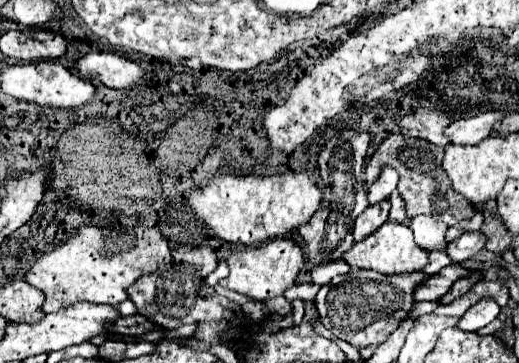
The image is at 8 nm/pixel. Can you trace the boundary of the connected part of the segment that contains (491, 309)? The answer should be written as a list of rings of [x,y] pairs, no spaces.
[[[480,299],[476,305],[472,305],[464,313],[464,317],[460,319],[460,323],[456,327],[462,331],[478,331],[484,325],[488,325],[490,321],[494,321],[498,311],[500,311],[500,307],[494,299]]]

